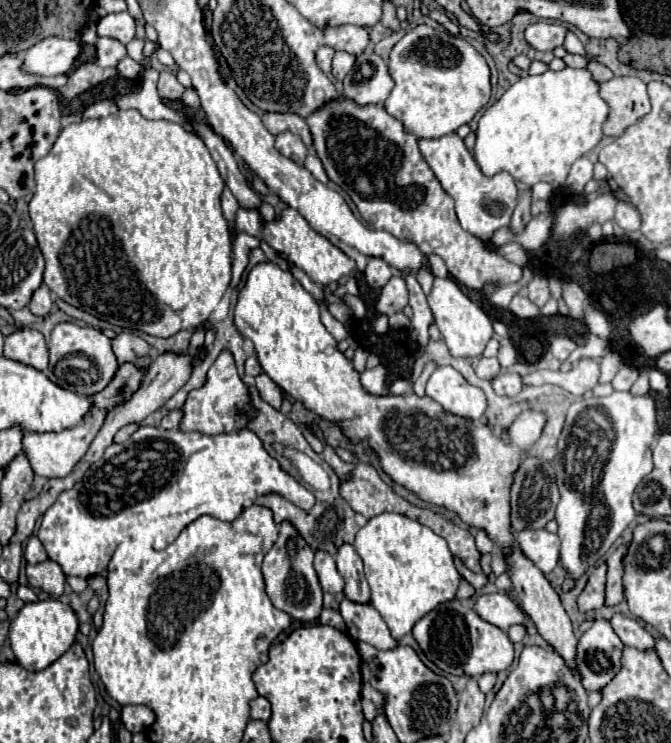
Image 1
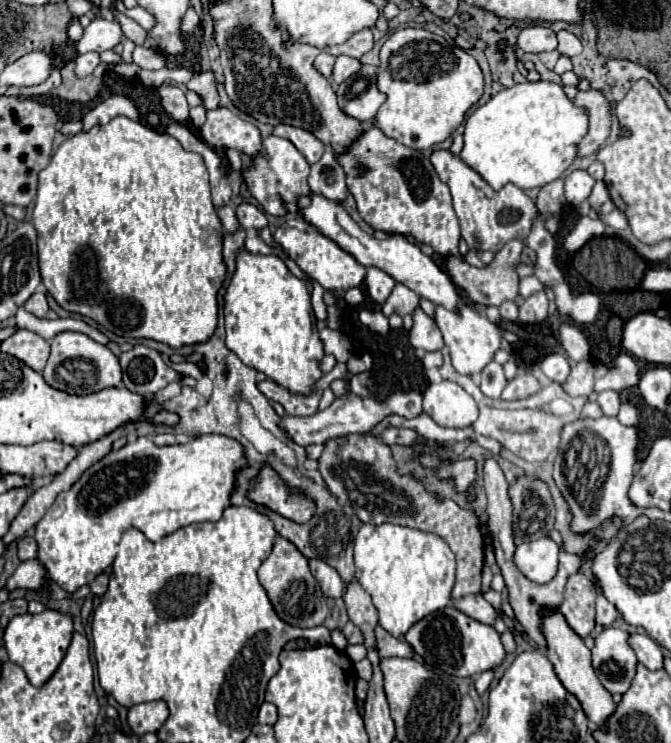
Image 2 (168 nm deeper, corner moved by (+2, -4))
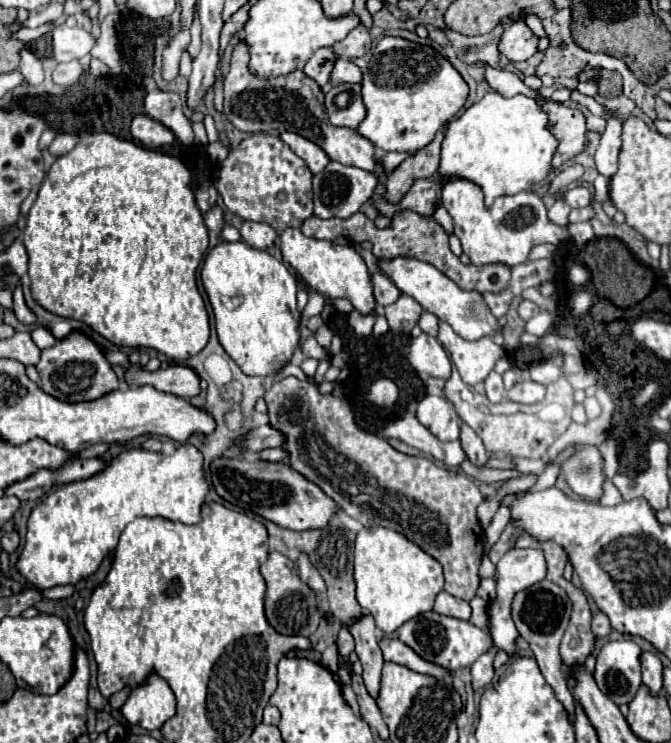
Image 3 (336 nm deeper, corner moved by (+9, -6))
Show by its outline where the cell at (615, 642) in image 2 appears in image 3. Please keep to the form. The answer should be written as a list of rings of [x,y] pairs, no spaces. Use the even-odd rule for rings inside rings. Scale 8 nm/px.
[[[631,640],[607,642],[597,656],[595,682],[617,706],[629,704],[641,686],[641,648]]]

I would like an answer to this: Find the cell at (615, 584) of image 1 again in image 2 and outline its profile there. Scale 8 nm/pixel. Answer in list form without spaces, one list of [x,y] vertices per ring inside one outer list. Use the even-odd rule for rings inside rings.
[[[604,596],[596,598],[596,622],[602,626],[610,626],[618,618],[618,610]]]

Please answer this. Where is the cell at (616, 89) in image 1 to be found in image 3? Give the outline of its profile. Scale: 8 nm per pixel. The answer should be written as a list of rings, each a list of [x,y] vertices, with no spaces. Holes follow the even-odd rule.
[[[547,100],[543,104],[543,110],[549,118],[549,130],[559,140],[559,146],[555,150],[555,156],[551,160],[553,168],[559,168],[563,162],[579,154],[587,144],[585,134],[585,116],[579,110],[567,108],[563,104]]]

